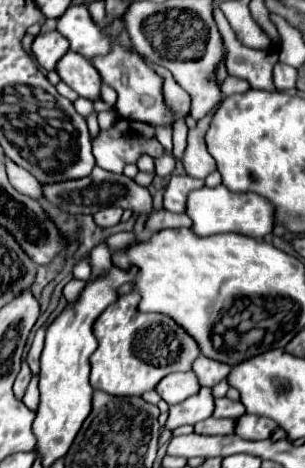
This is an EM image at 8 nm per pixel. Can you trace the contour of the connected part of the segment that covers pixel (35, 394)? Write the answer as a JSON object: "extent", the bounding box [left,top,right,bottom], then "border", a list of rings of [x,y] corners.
{"extent":[23,377,39,411],"border":[[[33,377],[31,379],[31,383],[29,383],[29,387],[27,387],[27,391],[25,391],[25,397],[23,397],[23,403],[31,409],[31,411],[35,411],[37,409],[37,403],[39,403],[39,391],[37,391],[37,377]]]}

